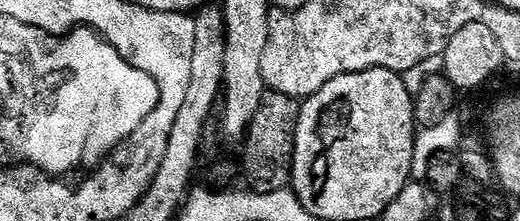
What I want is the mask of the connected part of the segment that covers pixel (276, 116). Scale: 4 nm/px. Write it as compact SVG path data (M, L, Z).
M268 90L262 96L262 104L258 104L258 112L254 112L254 120L248 126L248 133L246 135L246 143L248 142L248 147L244 150L244 166L242 162L242 174L249 178L252 183L250 183L251 189L257 194L269 194L270 192L278 192L279 190L289 189L290 183L292 181L292 153L294 152L294 144L296 143L296 129L298 128L298 116L300 115L301 103L295 98L286 96L285 94L279 94L273 90Z

